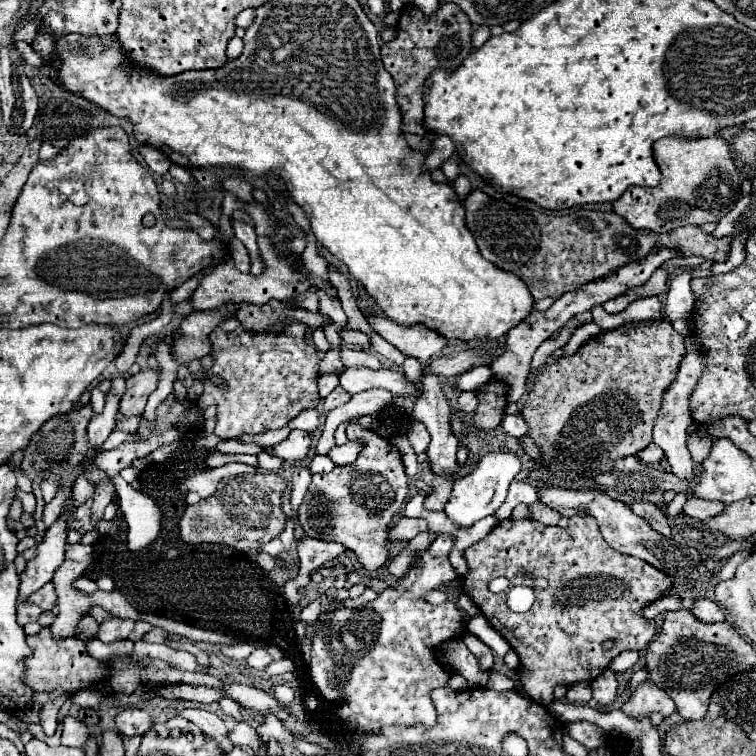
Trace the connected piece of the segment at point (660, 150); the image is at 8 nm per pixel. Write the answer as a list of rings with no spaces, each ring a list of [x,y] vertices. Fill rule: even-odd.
[[[719,134],[709,138],[661,138],[653,144],[653,158],[663,174],[661,182],[655,188],[629,188],[619,200],[613,202],[613,212],[623,216],[633,228],[647,228],[661,234],[687,224],[717,224],[741,198],[741,172],[733,162],[729,142]]]

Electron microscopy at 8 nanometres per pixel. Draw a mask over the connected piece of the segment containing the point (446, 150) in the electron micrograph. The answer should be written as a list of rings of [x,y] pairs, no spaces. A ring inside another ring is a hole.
[[[438,135],[433,140],[433,150],[423,164],[423,171],[431,172],[439,169],[455,153],[455,146],[451,137]]]

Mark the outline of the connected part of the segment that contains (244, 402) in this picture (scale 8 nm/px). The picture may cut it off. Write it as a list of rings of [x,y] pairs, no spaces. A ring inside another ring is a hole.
[[[293,322],[283,334],[249,334],[241,326],[231,334],[221,328],[211,334],[211,356],[215,358],[211,370],[207,370],[203,378],[201,360],[195,360],[189,364],[189,372],[197,374],[205,384],[205,392],[197,404],[217,406],[215,434],[219,438],[261,434],[265,430],[283,428],[303,410],[319,406],[317,362],[321,360],[321,354],[305,342],[305,332],[305,326]],[[209,374],[219,374],[227,388],[213,386],[209,382]]]

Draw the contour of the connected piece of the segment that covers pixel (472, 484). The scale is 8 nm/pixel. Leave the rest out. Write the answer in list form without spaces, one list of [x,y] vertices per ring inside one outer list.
[[[511,452],[485,454],[469,476],[455,482],[451,498],[445,506],[445,514],[461,526],[471,526],[475,520],[481,520],[489,514],[495,514],[495,510],[503,504],[503,500],[507,496],[511,480],[519,472],[521,472],[521,460],[515,454],[511,454]]]

